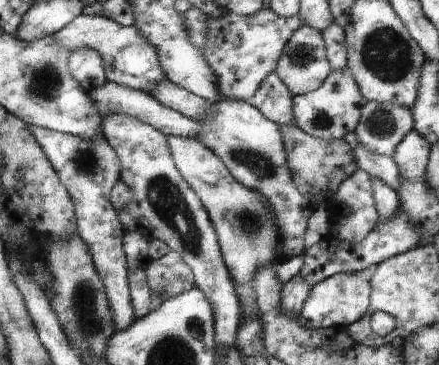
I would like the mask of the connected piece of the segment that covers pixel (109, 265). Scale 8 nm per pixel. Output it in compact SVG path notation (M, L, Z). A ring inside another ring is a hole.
M37 125L28 126L55 167L60 180L68 188L76 207L76 217L80 225L79 235L85 245L88 245L88 252L92 254L97 273L104 280L116 322L116 331L125 331L135 323L136 318L131 307L129 273L123 251L122 237L125 229L111 200L112 189L120 183L120 156L104 136L85 139Z

